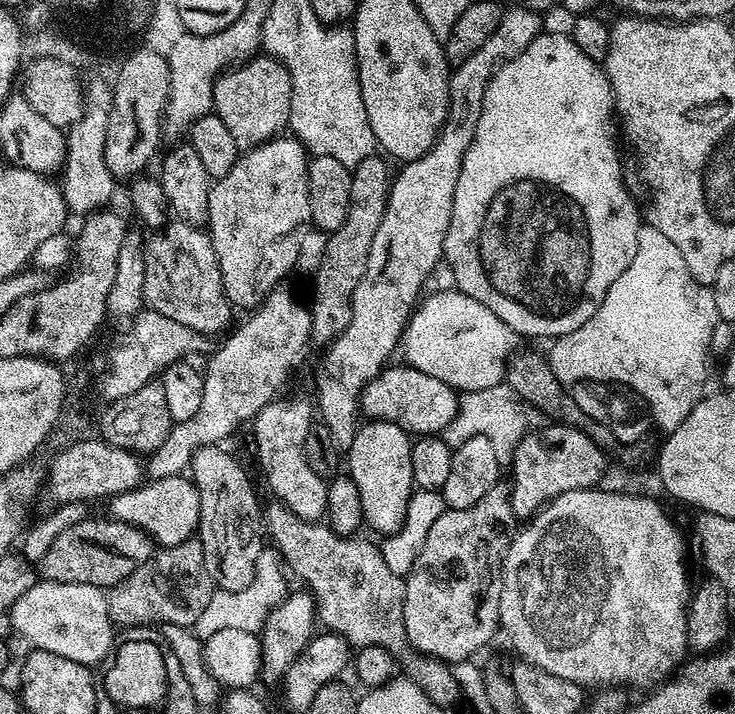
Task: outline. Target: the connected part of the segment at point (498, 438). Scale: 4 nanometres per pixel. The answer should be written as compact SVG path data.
M501 382L486 390L463 393L456 405L454 418L444 427L442 435L445 442L454 450L459 444L466 442L466 438L487 438L498 455L508 458L525 432L529 431L527 411L529 412L529 409L520 399L520 395L509 384Z

